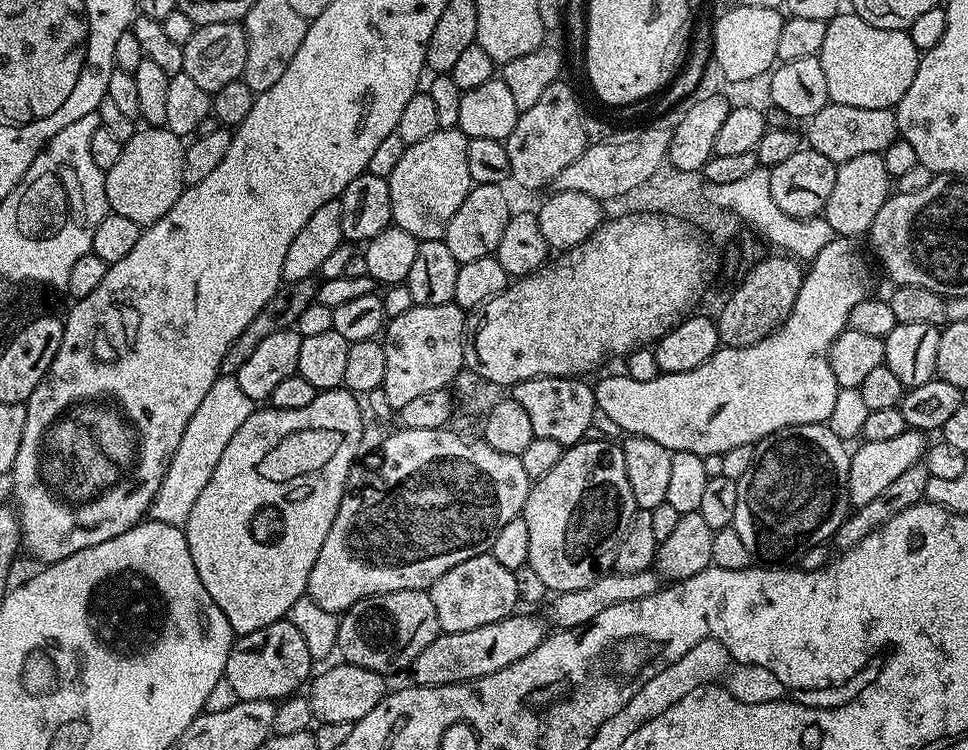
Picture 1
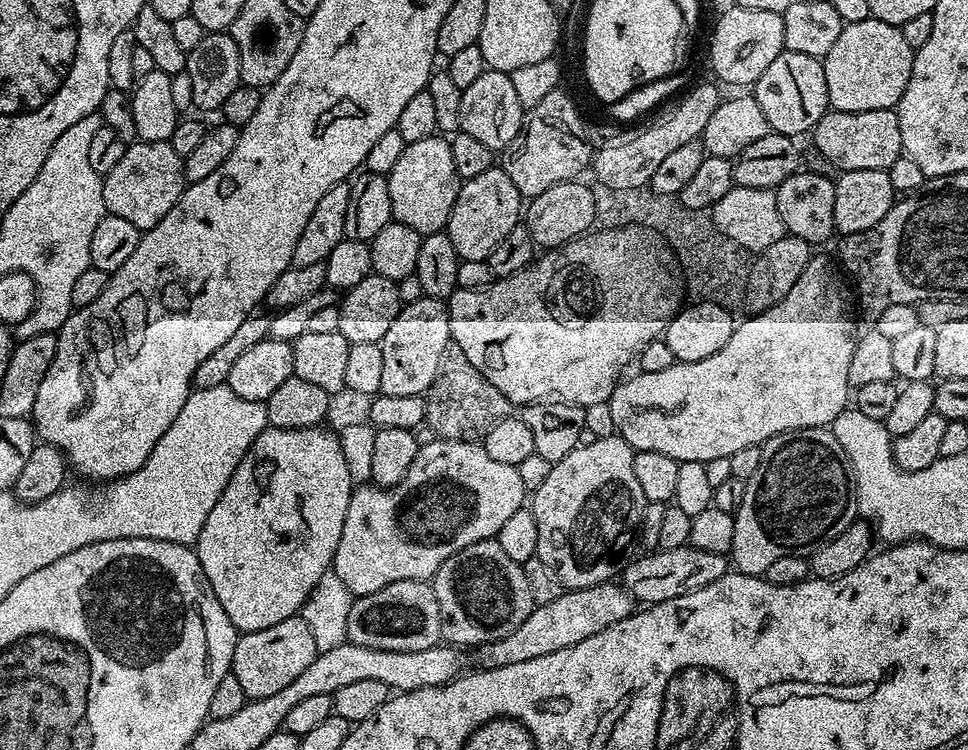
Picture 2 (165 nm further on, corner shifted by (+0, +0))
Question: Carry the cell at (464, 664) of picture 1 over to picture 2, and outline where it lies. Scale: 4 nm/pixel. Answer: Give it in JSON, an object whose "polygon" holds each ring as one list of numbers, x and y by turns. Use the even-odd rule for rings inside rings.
{"polygon":[[609,582,607,584,586,586,585,588,570,588,558,598,554,598,554,602,536,604,531,614,526,618,526,622,522,622,522,626,518,626,516,630,510,630,510,634,506,634,504,638,498,638,489,644,483,645,479,649,480,656,484,660,488,660,484,662,489,668,510,666,514,662,526,662,530,658,542,658,546,654,566,650,566,646,574,646,578,642,606,630,618,622,622,622,622,618,631,616,633,611,634,601,632,596,619,583]]}

